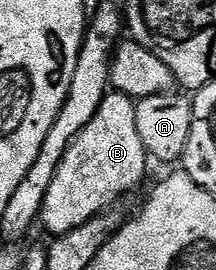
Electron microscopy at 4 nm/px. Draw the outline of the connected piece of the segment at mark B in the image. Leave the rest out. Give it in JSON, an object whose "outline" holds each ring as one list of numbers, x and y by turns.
{"outline":[[108,92,105,100,101,100,101,108,97,108,97,116,93,116,73,144,69,144,57,168,57,176,53,176,53,184,49,184,41,211,41,226,43,222,51,236,81,228,81,224,114,207,122,194,142,184,147,174,149,155,137,132,135,103,134,98]]}

